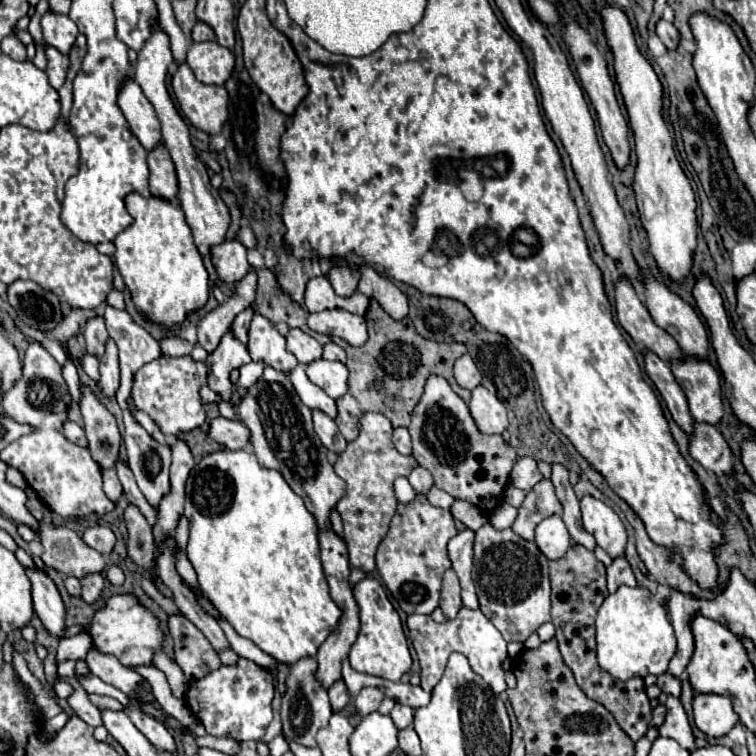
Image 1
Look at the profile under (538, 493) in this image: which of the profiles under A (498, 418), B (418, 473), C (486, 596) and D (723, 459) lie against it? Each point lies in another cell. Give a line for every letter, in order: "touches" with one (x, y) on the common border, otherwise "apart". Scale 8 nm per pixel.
A: apart
B: apart
C: touches (520, 535)
D: apart

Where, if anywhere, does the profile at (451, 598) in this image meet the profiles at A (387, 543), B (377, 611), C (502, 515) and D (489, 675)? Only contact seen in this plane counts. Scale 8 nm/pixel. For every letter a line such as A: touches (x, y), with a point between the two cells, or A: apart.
A: touches (441, 586)
B: apart
C: apart
D: touches (456, 614)

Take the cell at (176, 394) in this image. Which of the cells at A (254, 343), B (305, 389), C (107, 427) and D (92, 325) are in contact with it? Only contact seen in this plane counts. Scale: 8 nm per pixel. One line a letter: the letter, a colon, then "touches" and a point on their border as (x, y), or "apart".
A: apart
B: apart
C: apart
D: apart

